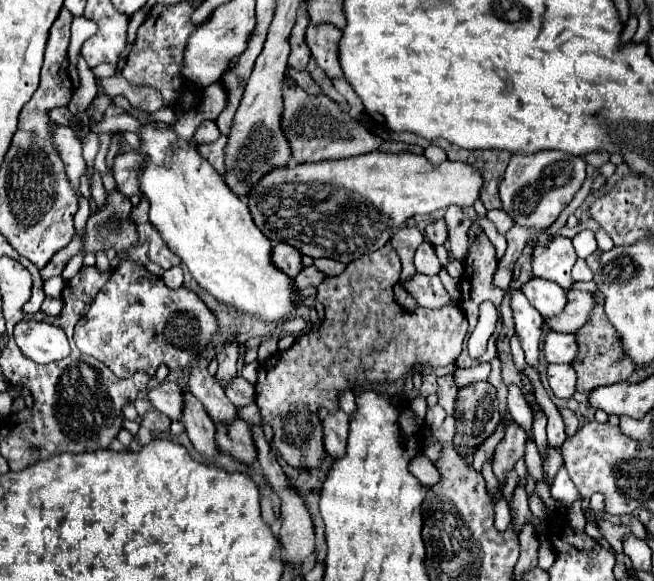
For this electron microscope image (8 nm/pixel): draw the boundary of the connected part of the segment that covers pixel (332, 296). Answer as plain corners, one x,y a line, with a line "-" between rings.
390,244
382,246
380,250
350,262
340,276
328,278
318,286
318,302
326,308
326,320
322,322
320,330
314,334
300,336
292,348
284,352
272,354
264,360
258,368
258,382
256,382
256,404
260,408
262,420
272,426
274,442
272,446
280,452
280,456
294,468
318,468
324,458
324,426
318,416
322,408
328,412
340,410
340,394
346,390
362,388
368,382
394,382
402,378
410,368
442,368
452,364
462,352
462,340
468,332
468,320
460,310
458,300
450,300
446,306
430,310
418,308
408,312
400,308
394,300
392,286
398,282
400,274
400,258

